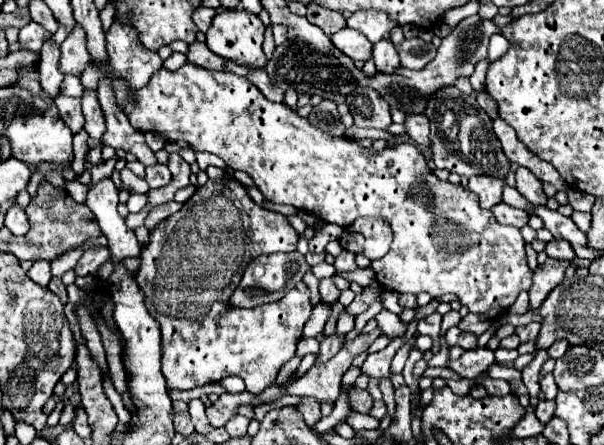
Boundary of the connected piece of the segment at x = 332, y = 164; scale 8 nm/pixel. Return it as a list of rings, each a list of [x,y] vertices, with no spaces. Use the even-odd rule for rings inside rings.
[[[184,64],[176,72],[158,70],[150,84],[136,92],[136,104],[128,98],[128,88],[122,80],[112,80],[114,94],[130,124],[140,132],[154,132],[166,142],[184,140],[194,152],[210,152],[226,162],[230,170],[248,172],[256,188],[266,200],[276,204],[290,204],[298,210],[312,212],[322,222],[332,222],[342,228],[350,226],[360,216],[386,218],[394,230],[394,242],[388,254],[372,261],[372,270],[382,288],[392,292],[420,294],[428,292],[432,298],[454,294],[474,314],[486,318],[502,316],[518,298],[522,290],[532,286],[532,270],[526,264],[524,238],[518,228],[502,226],[490,210],[482,210],[478,196],[444,180],[438,180],[428,168],[422,150],[416,144],[404,142],[386,146],[384,150],[364,148],[346,136],[330,136],[300,118],[296,110],[286,104],[270,102],[254,84],[232,72],[214,72],[194,64]]]

